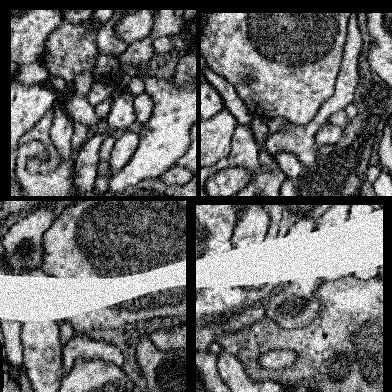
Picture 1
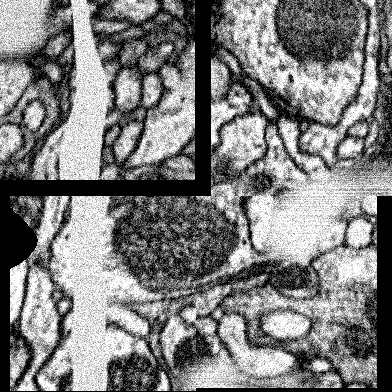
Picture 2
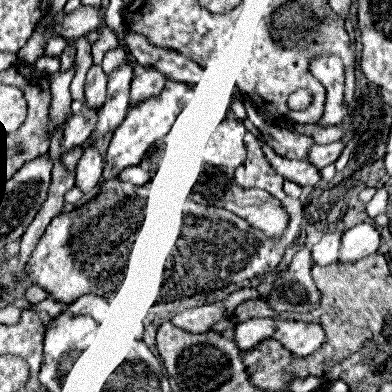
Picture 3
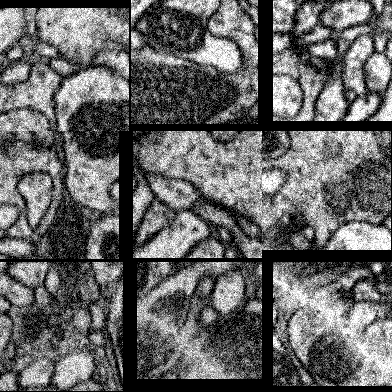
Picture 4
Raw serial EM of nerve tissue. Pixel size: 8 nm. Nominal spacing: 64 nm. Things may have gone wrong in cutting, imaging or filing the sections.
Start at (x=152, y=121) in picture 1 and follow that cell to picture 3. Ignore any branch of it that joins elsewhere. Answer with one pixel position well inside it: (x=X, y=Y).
(x=144, y=125)

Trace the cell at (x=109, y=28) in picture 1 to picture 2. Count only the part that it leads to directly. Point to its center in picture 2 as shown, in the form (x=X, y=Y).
(x=98, y=26)

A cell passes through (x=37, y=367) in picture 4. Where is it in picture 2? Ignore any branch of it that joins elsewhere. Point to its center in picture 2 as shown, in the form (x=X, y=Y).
(x=334, y=236)

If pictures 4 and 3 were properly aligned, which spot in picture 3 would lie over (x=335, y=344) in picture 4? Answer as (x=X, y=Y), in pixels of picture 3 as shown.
(x=201, y=355)

